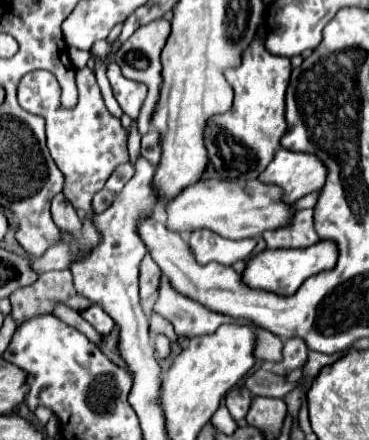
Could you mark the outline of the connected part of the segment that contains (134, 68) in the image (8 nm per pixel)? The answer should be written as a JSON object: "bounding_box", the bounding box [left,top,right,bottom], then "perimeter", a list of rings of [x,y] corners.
{"bounding_box":[114,17,170,117],"perimeter":[[[164,17],[160,19],[154,19],[142,27],[138,27],[134,31],[134,35],[120,45],[118,53],[114,55],[114,61],[120,65],[122,69],[122,75],[128,77],[128,79],[134,79],[134,81],[142,81],[146,87],[148,87],[148,99],[142,107],[140,113],[148,113],[148,117],[152,115],[152,111],[156,109],[156,101],[158,101],[158,95],[160,95],[160,87],[162,87],[162,65],[160,65],[160,53],[166,45],[166,39],[170,35],[170,21],[166,21]]]}

